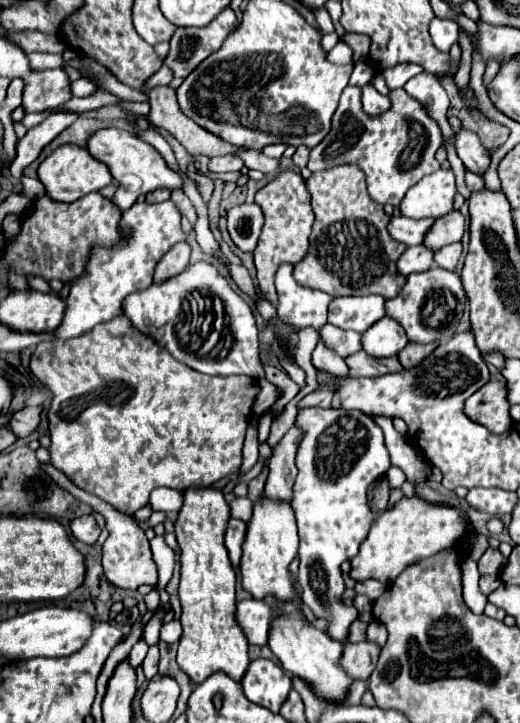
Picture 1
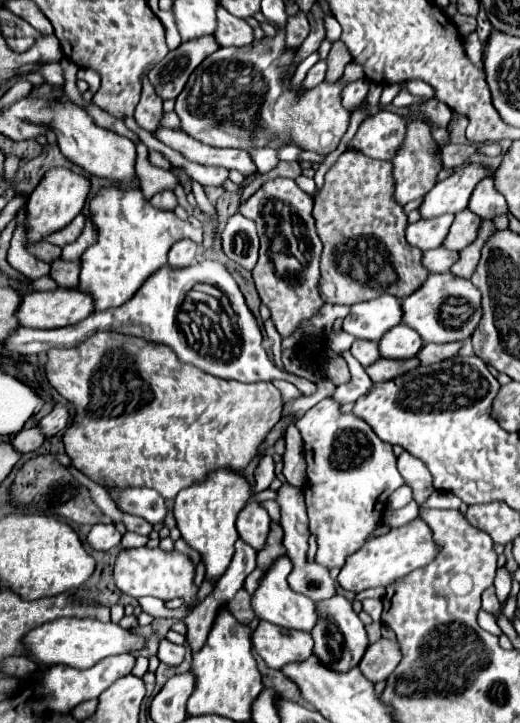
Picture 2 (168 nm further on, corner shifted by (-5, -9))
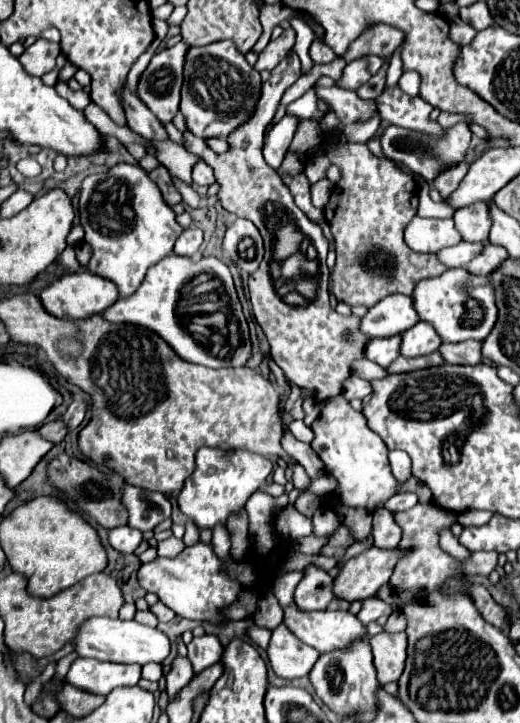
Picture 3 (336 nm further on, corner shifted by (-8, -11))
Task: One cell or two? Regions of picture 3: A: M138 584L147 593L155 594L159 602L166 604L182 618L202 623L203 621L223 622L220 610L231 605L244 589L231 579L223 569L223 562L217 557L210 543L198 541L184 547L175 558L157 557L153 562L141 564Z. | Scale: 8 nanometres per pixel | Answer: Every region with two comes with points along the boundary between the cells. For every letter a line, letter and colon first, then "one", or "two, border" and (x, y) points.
A: one

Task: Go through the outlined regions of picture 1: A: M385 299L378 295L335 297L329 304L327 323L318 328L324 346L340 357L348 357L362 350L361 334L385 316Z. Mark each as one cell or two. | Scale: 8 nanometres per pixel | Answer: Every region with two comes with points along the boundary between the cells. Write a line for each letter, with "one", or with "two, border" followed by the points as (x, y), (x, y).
A: two, border (327, 323), (329, 322), (340, 328), (354, 330), (360, 334)

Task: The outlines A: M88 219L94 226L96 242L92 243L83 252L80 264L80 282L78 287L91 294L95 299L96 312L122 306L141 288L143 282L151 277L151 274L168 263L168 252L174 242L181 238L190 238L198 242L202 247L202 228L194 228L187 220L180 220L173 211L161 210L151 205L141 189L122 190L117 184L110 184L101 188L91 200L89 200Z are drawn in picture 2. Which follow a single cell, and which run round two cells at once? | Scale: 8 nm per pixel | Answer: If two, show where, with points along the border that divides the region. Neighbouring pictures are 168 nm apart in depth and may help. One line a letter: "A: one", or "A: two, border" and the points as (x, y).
A: one

